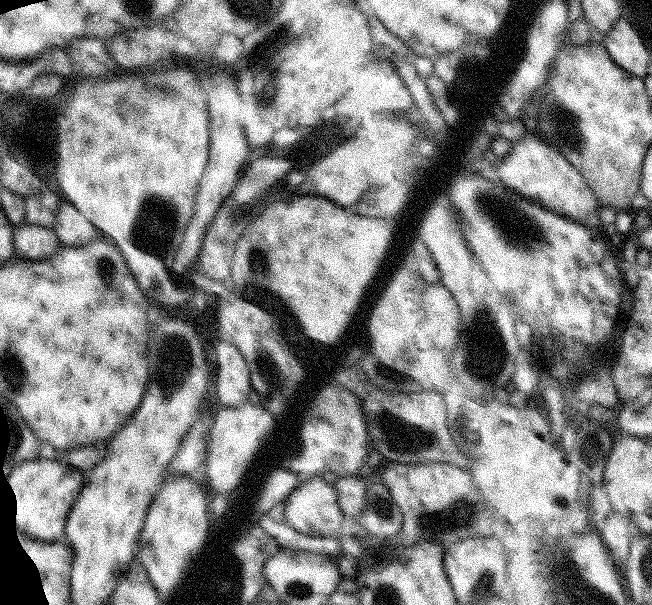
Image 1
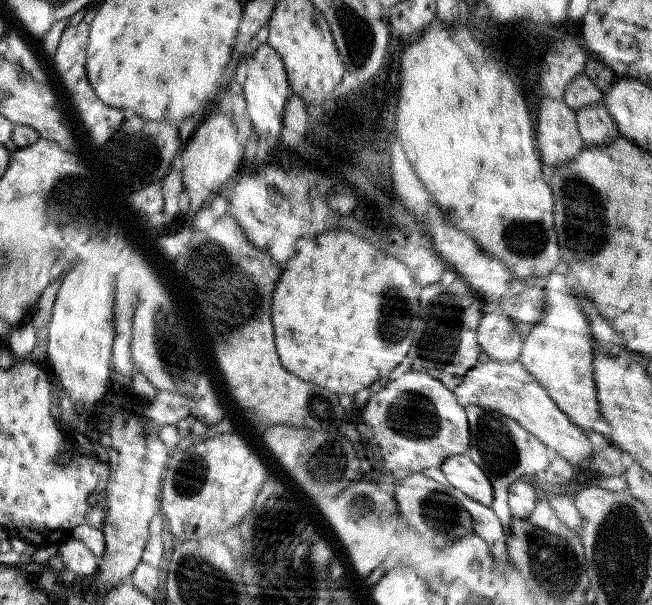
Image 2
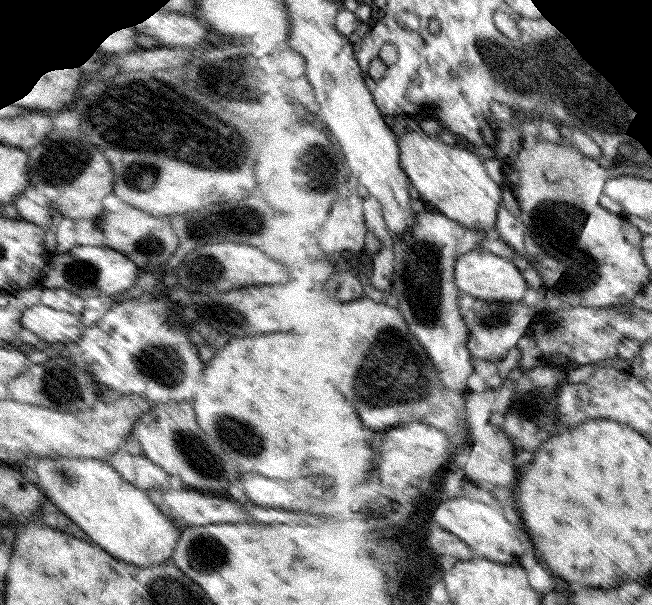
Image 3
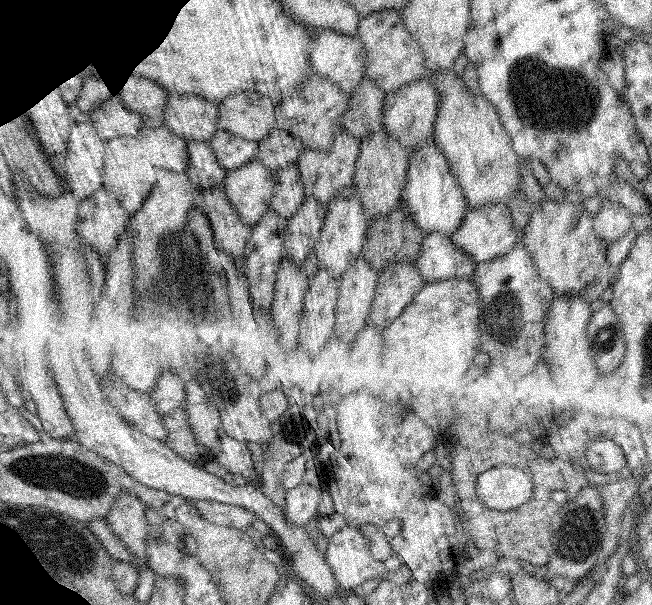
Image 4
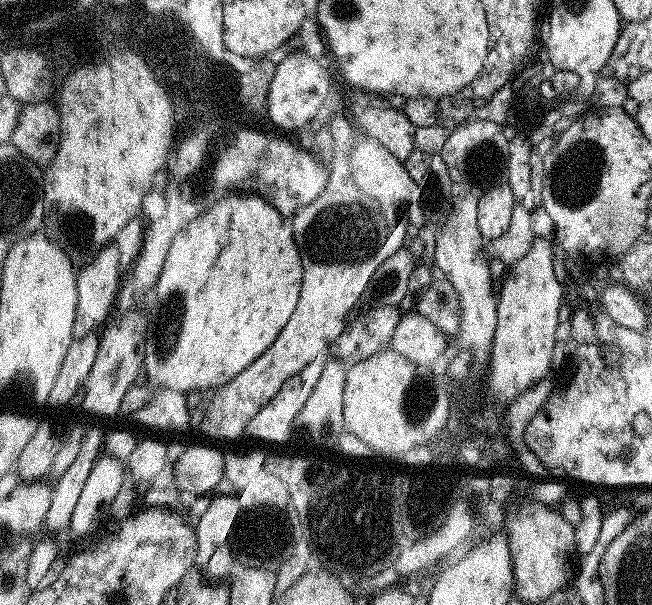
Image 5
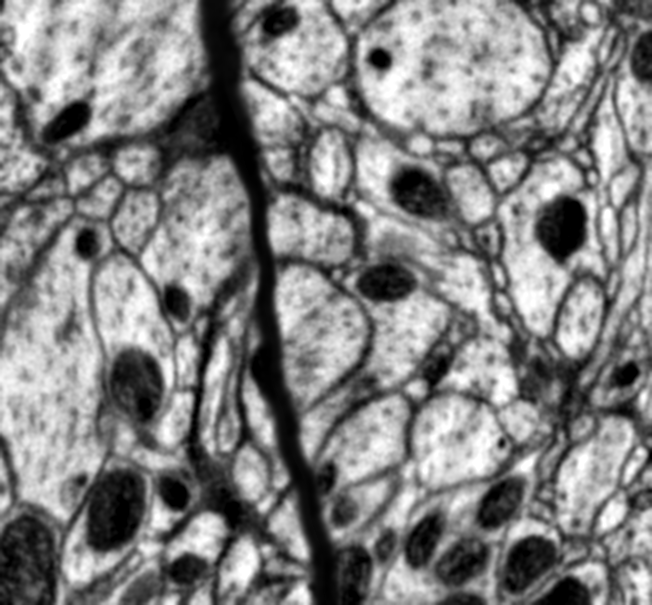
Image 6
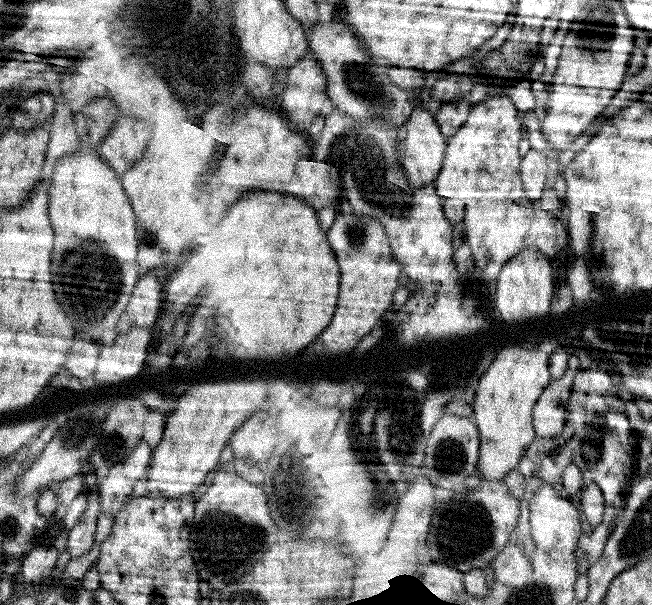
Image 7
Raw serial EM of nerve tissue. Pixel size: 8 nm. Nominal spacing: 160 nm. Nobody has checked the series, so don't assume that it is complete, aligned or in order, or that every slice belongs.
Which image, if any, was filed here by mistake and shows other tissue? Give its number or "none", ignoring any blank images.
4

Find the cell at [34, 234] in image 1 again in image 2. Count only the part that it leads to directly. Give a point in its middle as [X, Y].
[594, 126]

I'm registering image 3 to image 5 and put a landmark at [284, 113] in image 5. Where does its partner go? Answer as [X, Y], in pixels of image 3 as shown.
[445, 481]

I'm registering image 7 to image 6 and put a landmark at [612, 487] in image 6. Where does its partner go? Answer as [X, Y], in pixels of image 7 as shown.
[530, 392]

